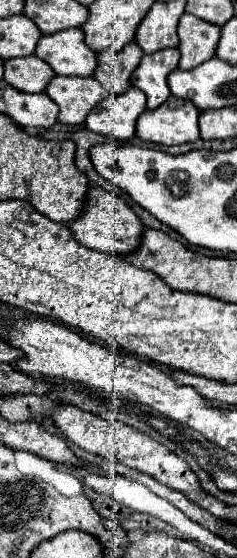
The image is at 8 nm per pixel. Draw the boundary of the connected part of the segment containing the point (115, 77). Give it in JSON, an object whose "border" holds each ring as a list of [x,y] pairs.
{"border":[[[135,41],[125,45],[121,51],[105,49],[97,53],[97,71],[93,73],[93,77],[105,87],[109,95],[123,93],[131,85],[129,79],[137,69],[137,63],[141,61],[141,55],[143,51]]]}

